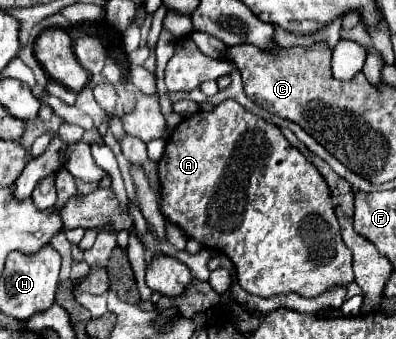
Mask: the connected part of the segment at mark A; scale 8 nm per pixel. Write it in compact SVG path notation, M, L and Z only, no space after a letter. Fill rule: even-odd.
M224 100L222 104L216 106L214 112L196 112L186 116L170 134L170 138L166 140L166 150L164 156L158 162L158 178L160 178L160 194L162 194L162 208L160 212L176 226L180 226L188 238L200 242L204 248L222 252L234 262L234 268L238 270L238 284L248 292L248 294L256 294L256 296L274 296L274 294L288 294L288 292L296 292L302 294L306 298L312 298L314 294L322 294L322 290L328 290L330 286L334 286L334 282L346 282L350 284L354 280L352 274L352 254L350 250L346 250L342 236L340 236L340 226L334 214L334 206L330 200L330 192L328 192L328 184L324 182L324 178L320 176L320 172L316 170L316 166L294 146L290 146L290 142L282 136L280 128L274 126L268 120L258 118L256 114L244 110L238 102L234 100Z

